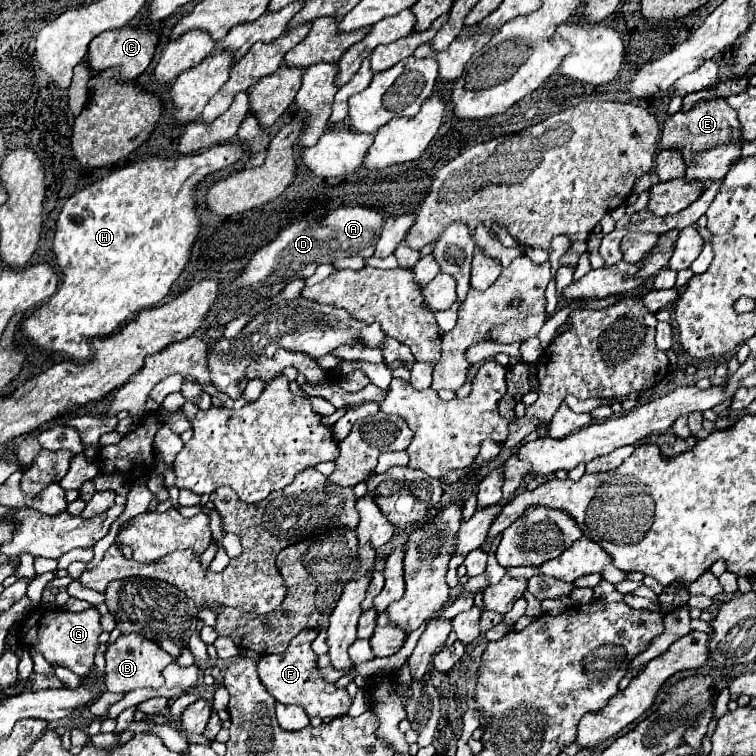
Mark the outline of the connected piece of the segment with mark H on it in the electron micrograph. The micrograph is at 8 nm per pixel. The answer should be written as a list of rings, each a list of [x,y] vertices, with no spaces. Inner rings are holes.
[[[227,143],[215,145],[195,155],[153,155],[133,165],[115,169],[111,175],[69,197],[63,211],[59,213],[53,239],[53,253],[61,271],[61,285],[49,301],[45,301],[23,321],[23,335],[31,337],[31,343],[39,349],[59,351],[75,361],[85,361],[91,355],[93,339],[113,335],[127,319],[157,305],[169,293],[171,285],[191,259],[191,247],[201,227],[195,205],[197,185],[207,175],[235,165],[243,153],[245,149],[241,145]]]

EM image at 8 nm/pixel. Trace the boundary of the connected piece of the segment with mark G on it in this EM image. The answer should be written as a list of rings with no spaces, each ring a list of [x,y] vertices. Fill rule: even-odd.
[[[35,607],[25,617],[27,617],[25,625],[19,629],[21,645],[41,651],[51,665],[63,665],[81,677],[85,677],[91,671],[93,657],[99,647],[99,635],[103,633],[99,623],[99,613],[95,607],[89,607],[87,611],[81,613]],[[43,621],[51,621],[51,623],[43,623]]]

